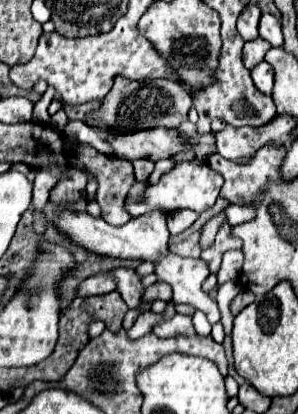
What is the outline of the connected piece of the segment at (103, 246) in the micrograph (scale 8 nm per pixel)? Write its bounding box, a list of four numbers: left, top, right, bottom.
[54,209,220,339]

